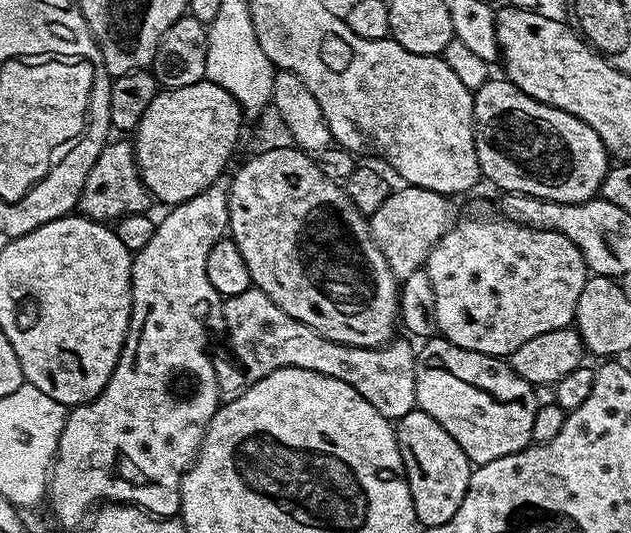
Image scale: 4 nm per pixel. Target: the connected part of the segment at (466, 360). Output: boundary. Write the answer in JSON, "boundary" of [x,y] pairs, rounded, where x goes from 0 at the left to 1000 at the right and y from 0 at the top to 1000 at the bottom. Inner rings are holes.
{"boundary":[[[689,630],[661,651],[656,696],[661,767],[678,773],[700,797],[746,869],[792,863],[792,856],[811,856],[811,848],[842,835],[843,788],[853,779],[856,749],[837,713],[818,705],[807,677],[729,653],[708,634]]]}

